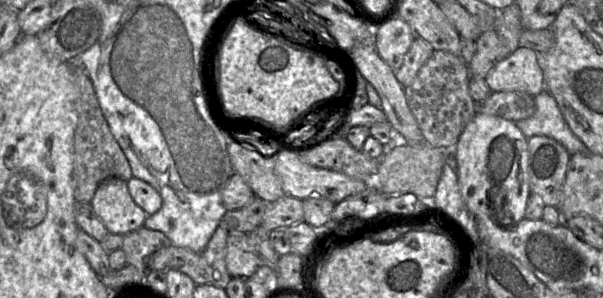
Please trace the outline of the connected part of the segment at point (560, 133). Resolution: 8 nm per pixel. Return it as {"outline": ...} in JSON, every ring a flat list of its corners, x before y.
{"outline":[[547,90,534,96,534,102,534,114,525,120,514,122,526,138,547,136,562,144,571,155,587,152,585,145,571,131,557,102]]}

